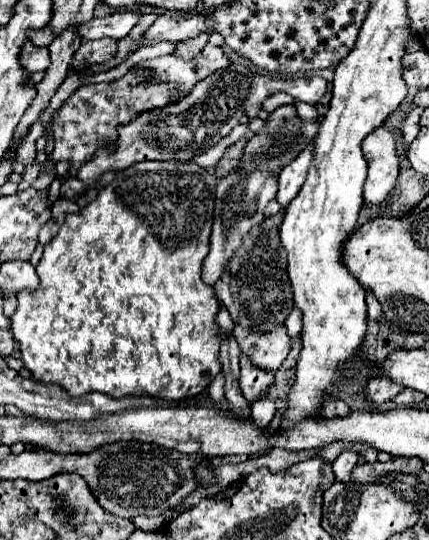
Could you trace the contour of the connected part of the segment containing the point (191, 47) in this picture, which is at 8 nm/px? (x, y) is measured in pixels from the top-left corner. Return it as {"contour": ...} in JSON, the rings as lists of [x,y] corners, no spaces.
{"contour":[[[202,33],[202,37],[194,37],[194,39],[182,41],[182,43],[178,43],[178,49],[174,53],[184,57],[184,59],[190,59],[204,47],[204,41],[208,41],[208,37],[210,37],[210,33]]]}

